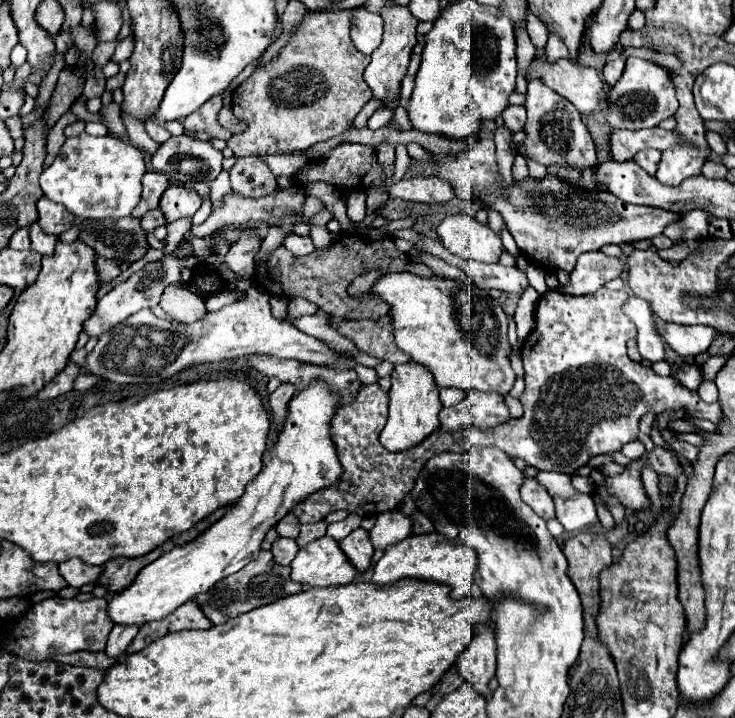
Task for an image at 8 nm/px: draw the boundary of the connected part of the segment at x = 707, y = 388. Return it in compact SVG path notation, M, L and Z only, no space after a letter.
M704 381L697 392L703 401L715 402L718 399L718 389L714 381Z

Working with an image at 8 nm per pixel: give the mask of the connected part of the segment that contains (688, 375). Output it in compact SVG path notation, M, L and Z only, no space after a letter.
M688 363L688 365L684 365L684 367L676 373L676 377L680 379L680 383L682 383L686 389L696 391L698 385L702 383L702 369L700 369L700 365L696 365L696 363Z

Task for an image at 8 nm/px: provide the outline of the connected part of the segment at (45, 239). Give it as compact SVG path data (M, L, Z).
M38 223L30 225L30 249L40 253L40 255L52 255L54 253L54 245L56 245L56 237L54 235L48 235L40 229Z

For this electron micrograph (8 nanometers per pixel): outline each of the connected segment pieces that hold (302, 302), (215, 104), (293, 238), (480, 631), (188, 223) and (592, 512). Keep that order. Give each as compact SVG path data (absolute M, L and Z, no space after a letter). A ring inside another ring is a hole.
M301 297L290 299L290 307L288 307L286 321L292 323L292 319L300 319L304 315L314 315L317 311L318 306L306 301L306 299L302 299Z
M216 95L212 99L208 99L208 103L204 103L204 107L200 107L200 111L194 111L192 115L188 115L184 119L184 127L192 129L192 131L206 131L210 137L228 141L232 137L232 133L218 123L220 109L222 109L222 97Z
M288 235L284 241L284 247L292 251L294 257L306 257L316 249L310 237L298 237L298 235Z
M492 623L476 625L476 633L468 649L460 657L460 673L482 695L490 699L488 681L496 671L496 643Z
M186 217L169 223L167 228L167 246L178 247L184 239L184 234L192 228L192 218Z
M540 471L536 479L540 479L540 483L554 497L556 519L564 525L568 533L580 533L598 523L594 499L586 493L574 491L568 475L560 475L554 471Z

